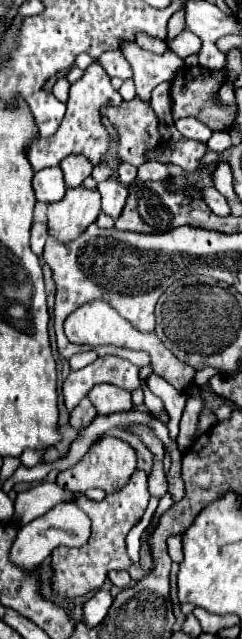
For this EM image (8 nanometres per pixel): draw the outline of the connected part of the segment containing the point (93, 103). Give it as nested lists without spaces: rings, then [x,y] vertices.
[[[95,60],[85,70],[85,74],[75,84],[71,84],[67,112],[65,112],[65,118],[63,118],[59,130],[47,138],[39,136],[27,146],[27,158],[33,166],[33,170],[37,172],[47,166],[59,166],[59,162],[69,154],[83,154],[93,162],[93,166],[97,166],[109,148],[109,136],[107,136],[105,126],[101,124],[101,114],[99,114],[99,108],[103,104],[121,104],[121,96],[111,86],[111,78],[103,72],[103,66],[99,64],[99,60]]]

